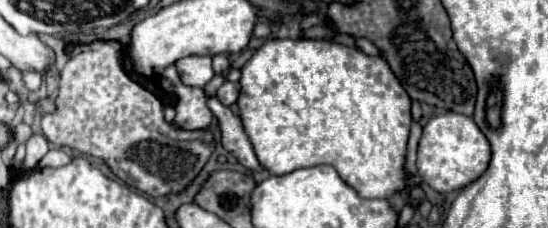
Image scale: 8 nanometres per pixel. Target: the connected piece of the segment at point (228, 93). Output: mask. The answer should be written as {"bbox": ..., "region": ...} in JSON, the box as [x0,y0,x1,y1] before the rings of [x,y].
{"bbox":[217,81,239,107],"region":[[[225,81],[225,83],[219,87],[219,91],[217,91],[217,97],[219,97],[219,101],[221,101],[225,107],[233,105],[233,103],[237,101],[237,97],[239,97],[239,83]]]}

